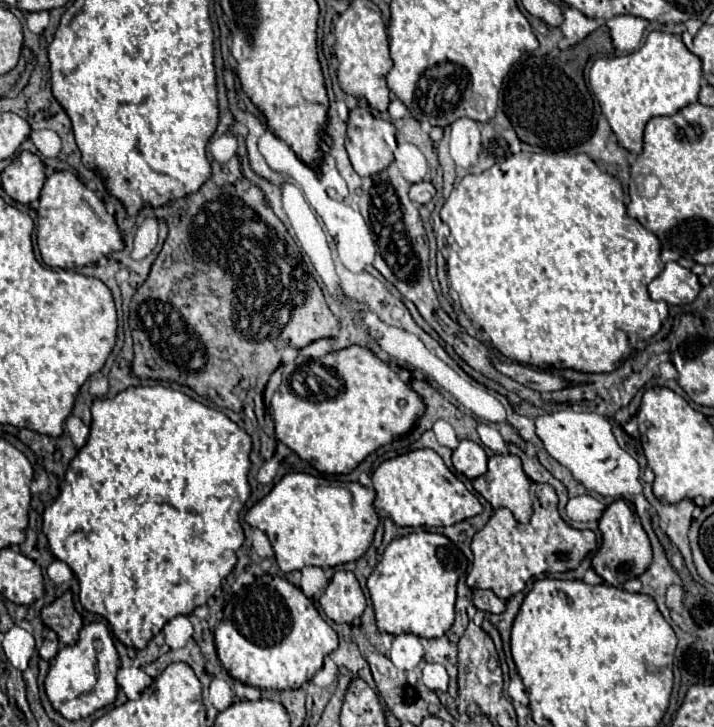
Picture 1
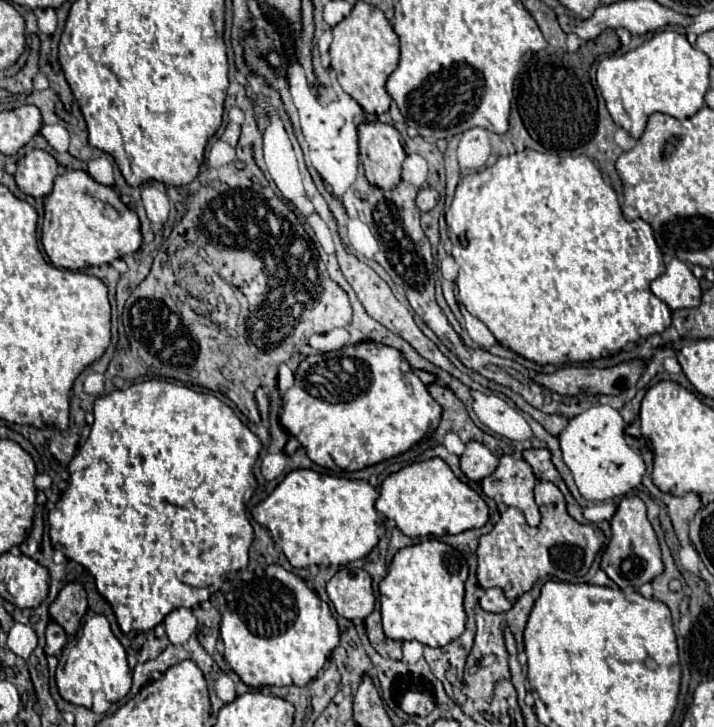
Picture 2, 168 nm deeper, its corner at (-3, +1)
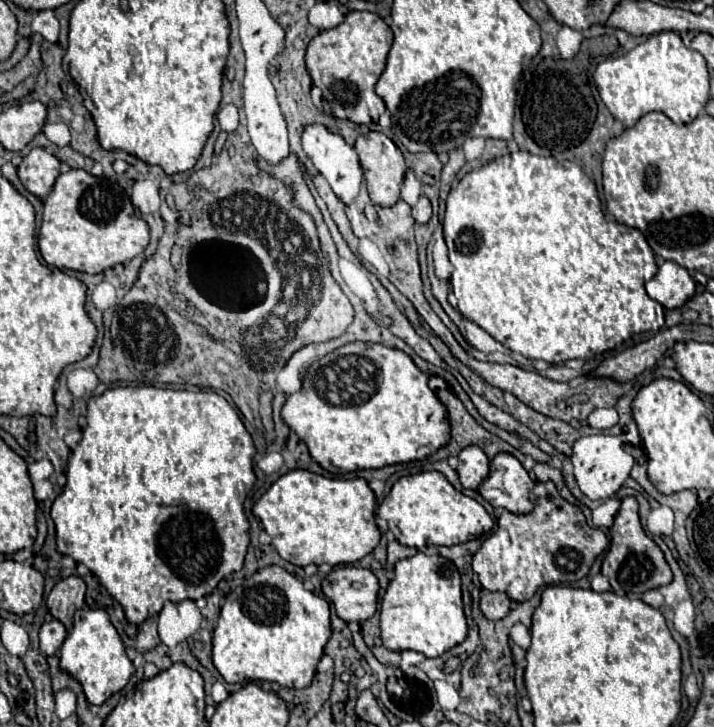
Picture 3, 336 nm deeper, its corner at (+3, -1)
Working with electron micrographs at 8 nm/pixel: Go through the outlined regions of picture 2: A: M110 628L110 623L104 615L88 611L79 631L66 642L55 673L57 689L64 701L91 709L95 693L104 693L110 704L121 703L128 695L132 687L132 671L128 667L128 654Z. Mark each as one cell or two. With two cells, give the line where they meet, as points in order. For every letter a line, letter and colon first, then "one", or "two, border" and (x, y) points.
A: one

